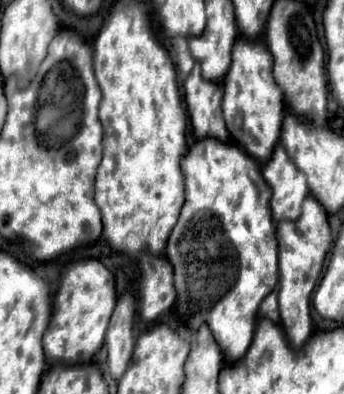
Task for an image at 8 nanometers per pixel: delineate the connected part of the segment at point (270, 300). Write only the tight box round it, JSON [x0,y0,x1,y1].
[260,288,280,324]

